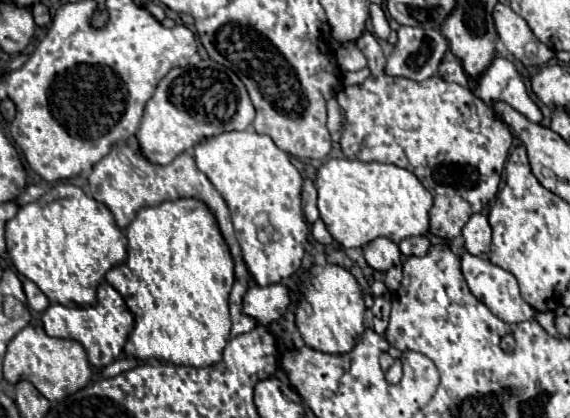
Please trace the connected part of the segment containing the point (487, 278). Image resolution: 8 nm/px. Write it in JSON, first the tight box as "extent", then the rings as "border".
{"extent":[461,253,535,323],"border":[[[465,253],[465,255],[461,257],[461,265],[463,265],[463,275],[465,275],[465,281],[467,281],[469,289],[471,289],[471,293],[473,293],[479,301],[483,301],[483,303],[491,309],[493,315],[497,315],[497,317],[503,319],[505,323],[521,323],[521,321],[533,319],[535,309],[533,309],[529,303],[523,301],[521,293],[519,293],[517,279],[515,279],[509,271],[505,271],[505,269],[493,265],[493,263],[491,263],[489,259],[485,259],[485,257],[475,257],[475,255],[471,255],[471,253]]]}

